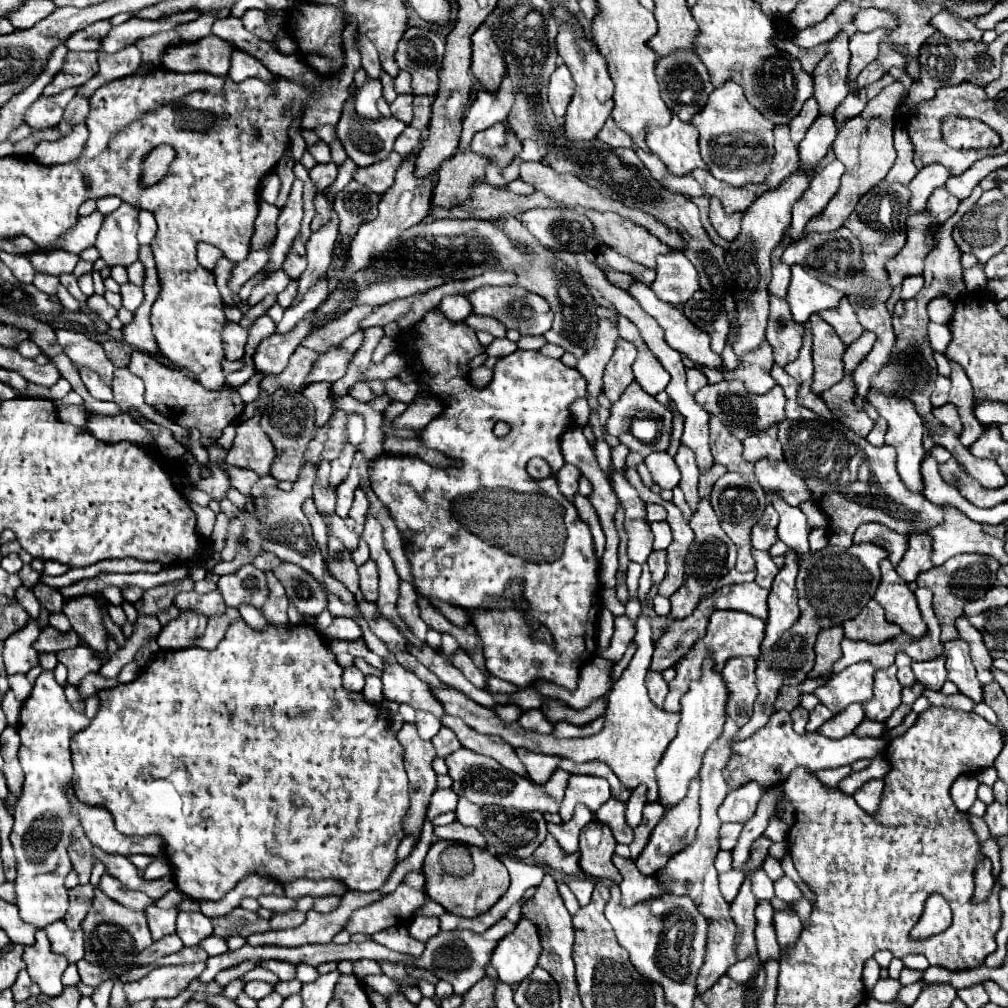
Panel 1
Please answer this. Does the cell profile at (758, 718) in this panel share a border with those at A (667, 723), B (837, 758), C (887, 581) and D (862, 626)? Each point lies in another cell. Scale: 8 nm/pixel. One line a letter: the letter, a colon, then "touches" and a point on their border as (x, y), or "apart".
A: apart
B: touches (756, 730)
C: touches (879, 576)
D: touches (858, 614)

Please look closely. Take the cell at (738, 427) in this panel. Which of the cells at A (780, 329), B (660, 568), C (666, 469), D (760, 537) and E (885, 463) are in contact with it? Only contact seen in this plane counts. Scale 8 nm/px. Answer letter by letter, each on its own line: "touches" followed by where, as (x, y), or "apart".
A: apart
B: apart
C: apart
D: apart
E: touches (784, 403)

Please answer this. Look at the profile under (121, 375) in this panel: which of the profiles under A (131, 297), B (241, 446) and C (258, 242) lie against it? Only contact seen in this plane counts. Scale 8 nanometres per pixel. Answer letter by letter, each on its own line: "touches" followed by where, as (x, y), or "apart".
A: apart
B: apart
C: apart

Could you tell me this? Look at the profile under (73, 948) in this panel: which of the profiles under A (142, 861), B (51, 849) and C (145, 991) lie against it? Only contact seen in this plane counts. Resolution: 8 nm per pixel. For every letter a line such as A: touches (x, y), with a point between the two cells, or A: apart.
A: apart
B: touches (53, 921)
C: apart

